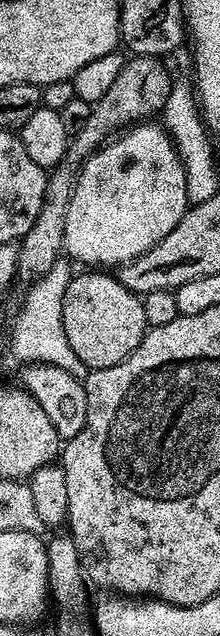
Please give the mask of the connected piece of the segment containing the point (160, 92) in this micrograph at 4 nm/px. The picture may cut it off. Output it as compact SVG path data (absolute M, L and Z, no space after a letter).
M134 56L126 59L115 82L109 86L103 98L91 105L88 121L84 129L68 141L67 152L59 163L48 173L45 198L42 200L41 212L37 221L30 227L28 234L20 240L16 253L16 279L23 286L34 284L45 275L56 261L60 259L64 240L65 214L69 198L75 188L75 178L88 156L98 149L105 140L105 135L130 127L150 119L160 113L168 94L171 92L173 78L163 67L164 61L156 56Z

